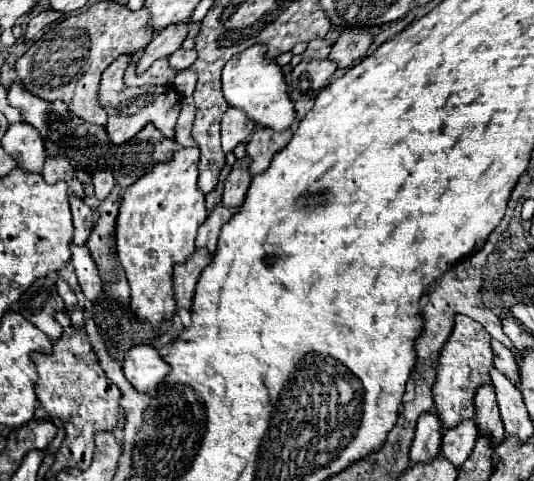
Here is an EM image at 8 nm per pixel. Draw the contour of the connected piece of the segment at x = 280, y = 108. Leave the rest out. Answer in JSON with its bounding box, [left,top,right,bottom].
[222,45,296,133]

